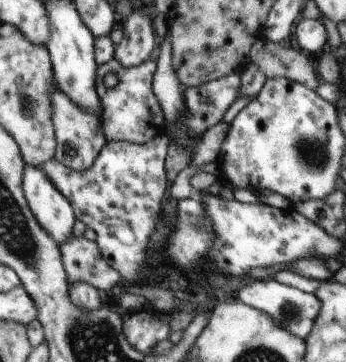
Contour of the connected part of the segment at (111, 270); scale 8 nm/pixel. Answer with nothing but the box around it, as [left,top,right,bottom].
[60,237,123,291]

